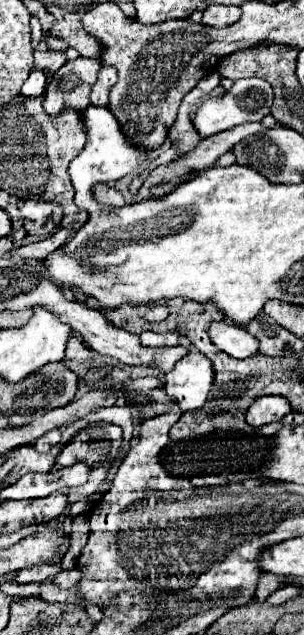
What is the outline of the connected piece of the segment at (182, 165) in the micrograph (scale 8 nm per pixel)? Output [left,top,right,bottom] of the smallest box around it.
[133,123,265,201]

